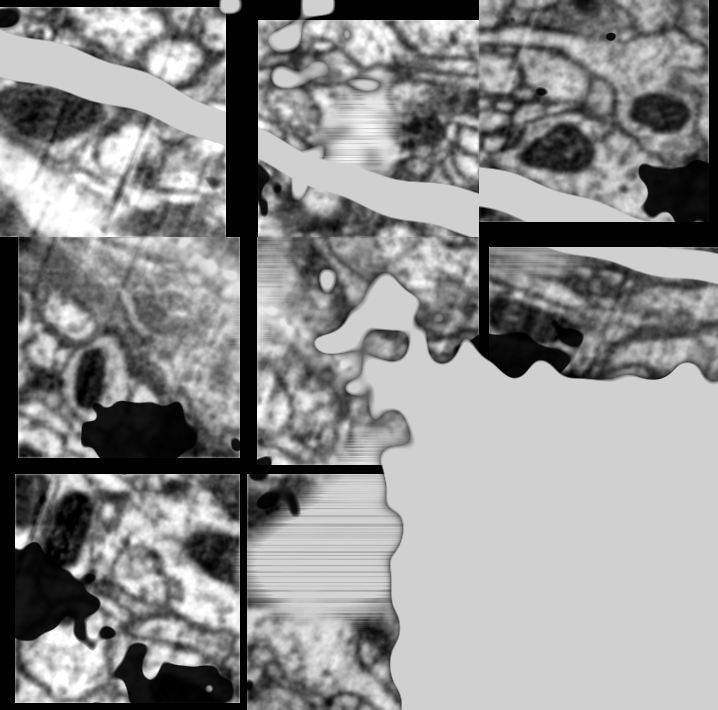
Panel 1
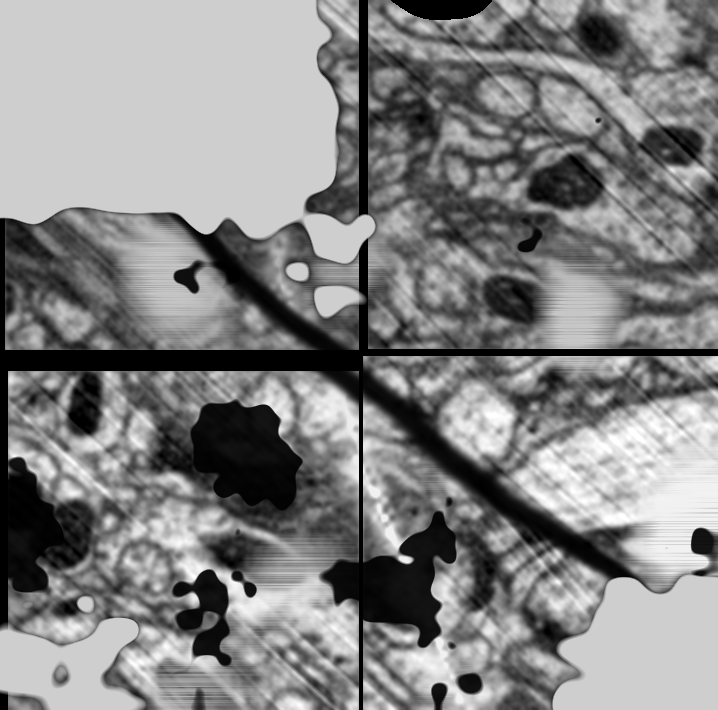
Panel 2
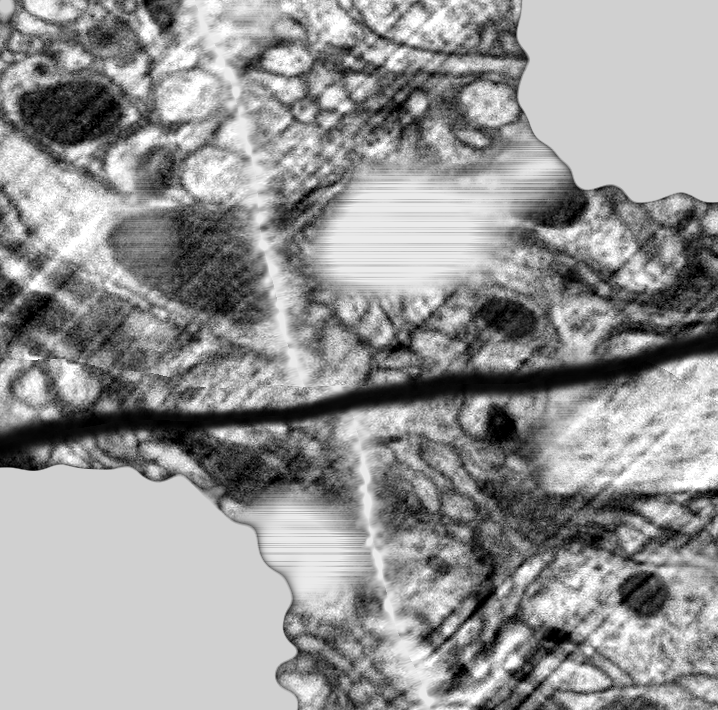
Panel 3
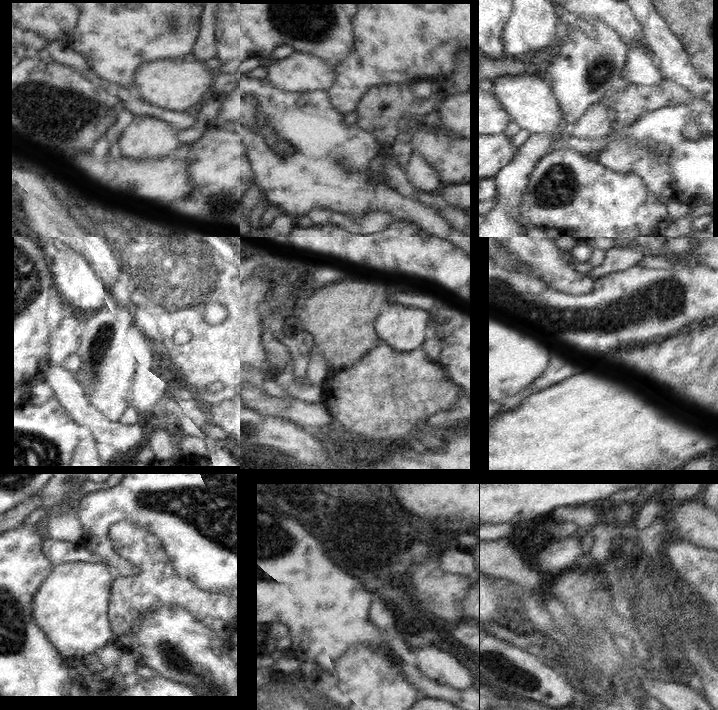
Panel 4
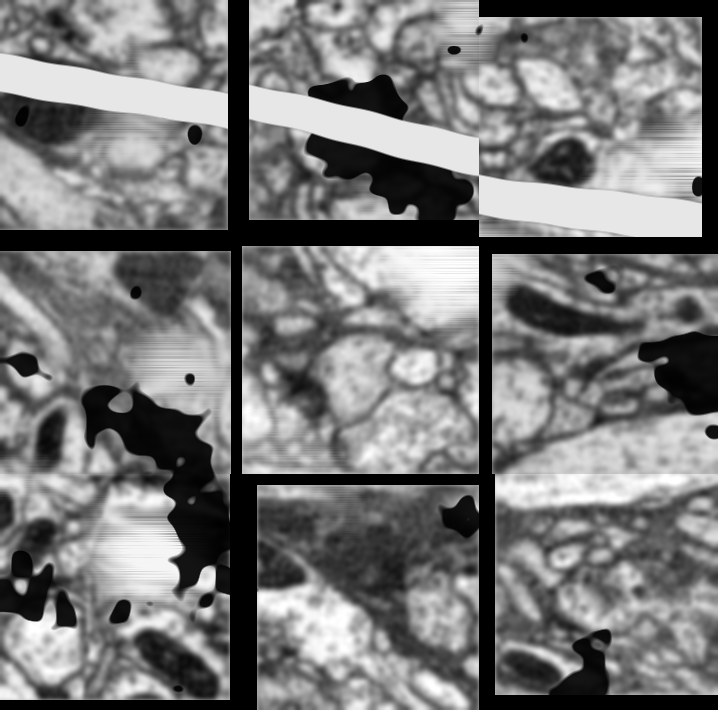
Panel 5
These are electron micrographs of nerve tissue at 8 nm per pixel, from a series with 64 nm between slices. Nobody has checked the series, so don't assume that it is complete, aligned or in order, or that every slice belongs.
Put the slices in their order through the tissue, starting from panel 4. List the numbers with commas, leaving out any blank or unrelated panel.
4, 5, 1, 2, 3

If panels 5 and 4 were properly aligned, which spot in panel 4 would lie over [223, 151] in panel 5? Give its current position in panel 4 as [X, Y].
[239, 136]

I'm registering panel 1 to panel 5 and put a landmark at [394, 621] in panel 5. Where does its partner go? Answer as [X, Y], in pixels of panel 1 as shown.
[383, 631]

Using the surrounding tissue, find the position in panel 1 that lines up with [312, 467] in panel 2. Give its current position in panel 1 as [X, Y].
[296, 480]

